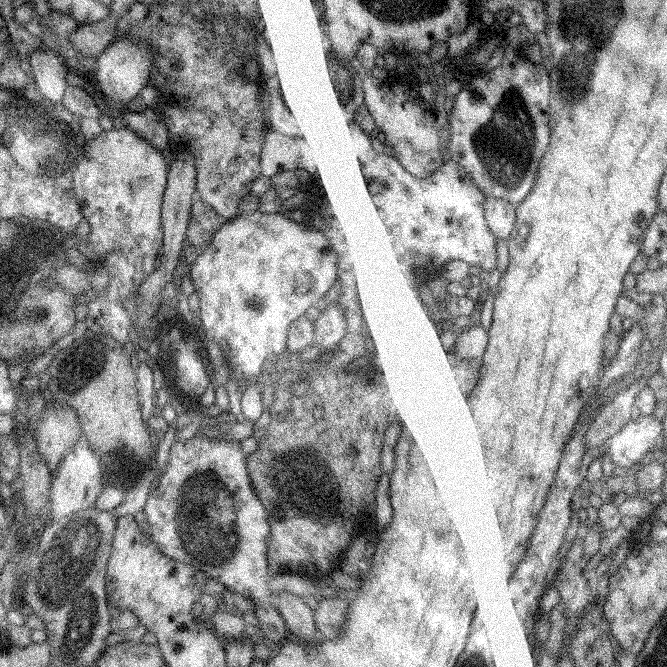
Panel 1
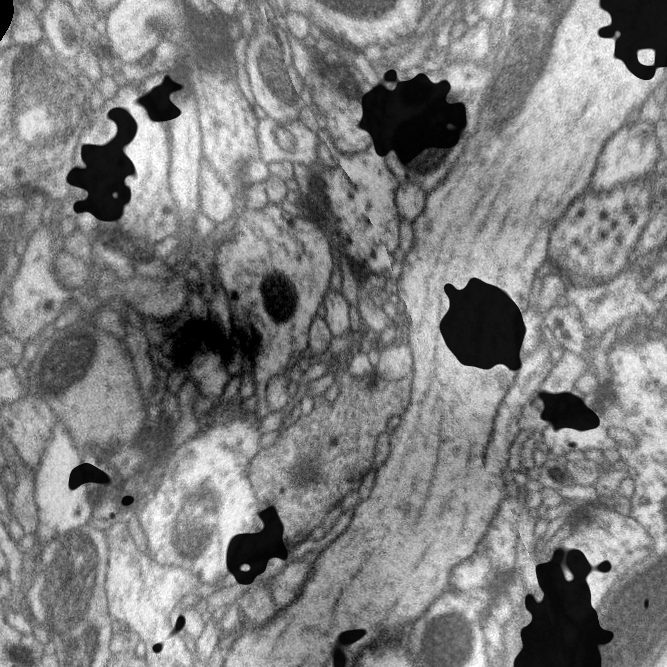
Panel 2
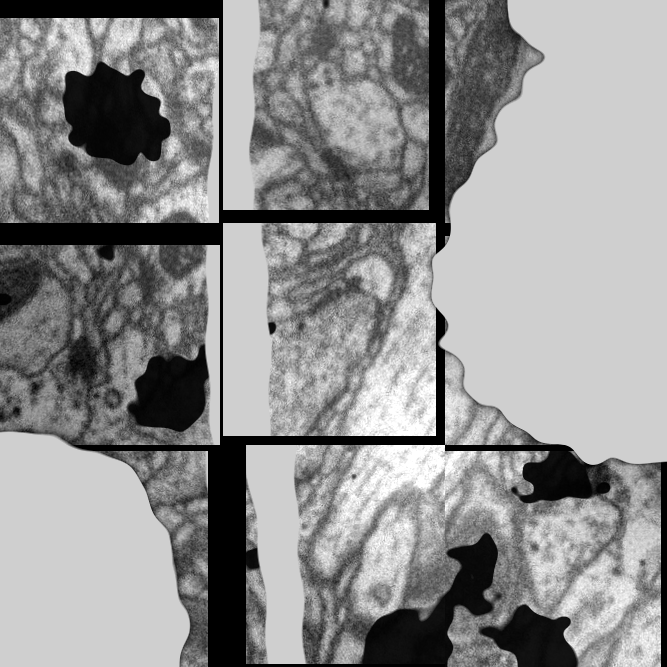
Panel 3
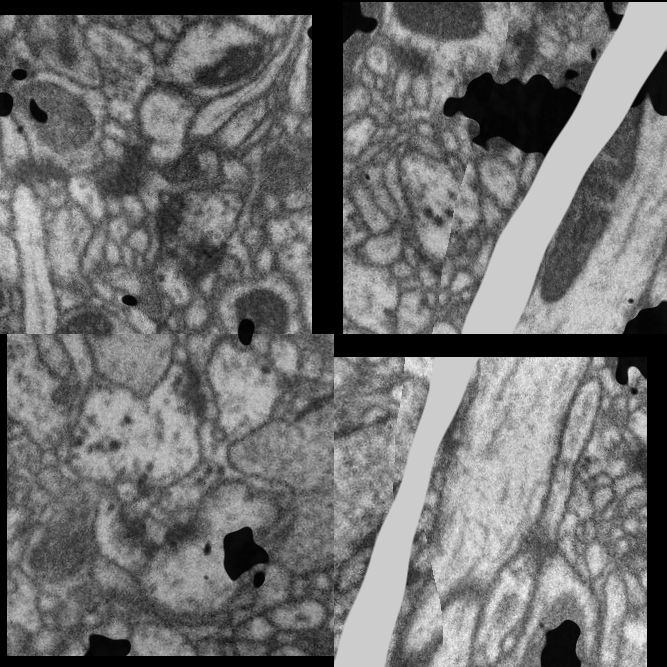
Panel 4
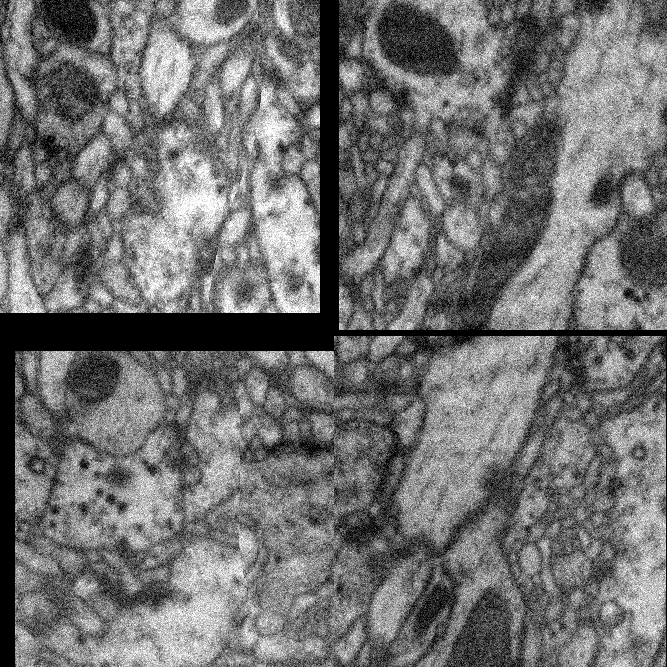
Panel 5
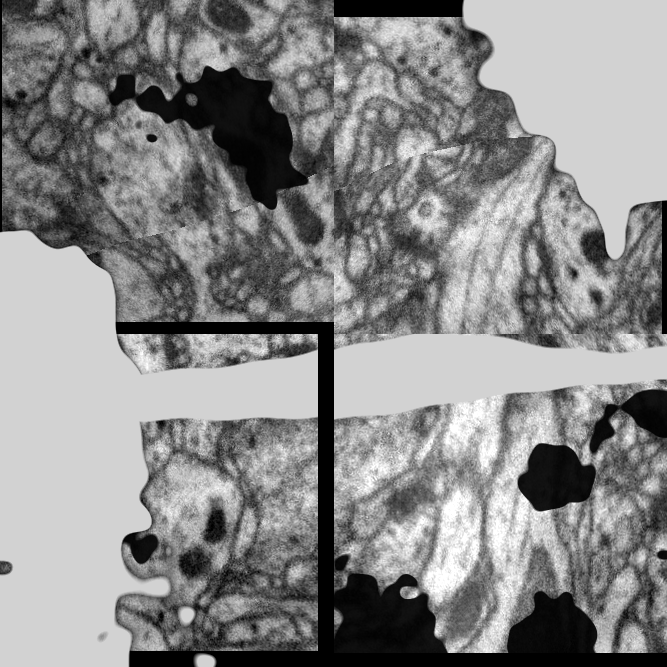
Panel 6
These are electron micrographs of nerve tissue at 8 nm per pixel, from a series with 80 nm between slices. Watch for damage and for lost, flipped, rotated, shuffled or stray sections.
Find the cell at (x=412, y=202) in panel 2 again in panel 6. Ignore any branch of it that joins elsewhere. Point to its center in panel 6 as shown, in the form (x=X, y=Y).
(x=416, y=144)

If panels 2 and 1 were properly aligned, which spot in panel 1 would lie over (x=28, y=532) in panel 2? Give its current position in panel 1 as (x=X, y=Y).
(x=28, y=521)

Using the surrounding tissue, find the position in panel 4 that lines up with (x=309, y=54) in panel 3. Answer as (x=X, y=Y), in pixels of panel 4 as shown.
(x=398, y=139)

